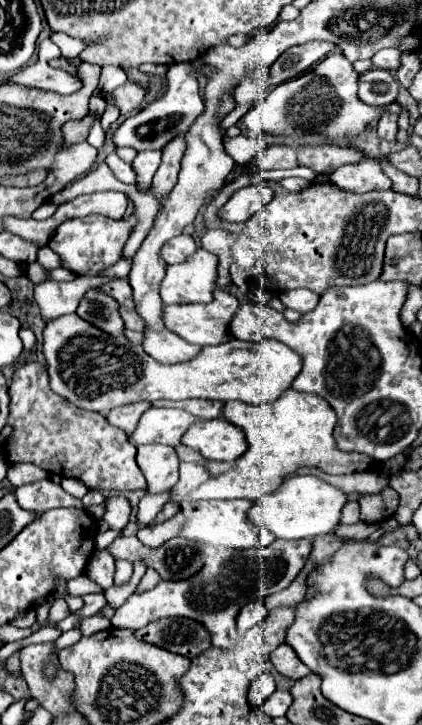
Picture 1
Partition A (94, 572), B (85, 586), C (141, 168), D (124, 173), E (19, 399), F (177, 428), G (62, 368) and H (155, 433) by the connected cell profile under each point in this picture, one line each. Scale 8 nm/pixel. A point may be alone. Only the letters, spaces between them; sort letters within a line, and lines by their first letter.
A
B
C
D
E
F H
G

